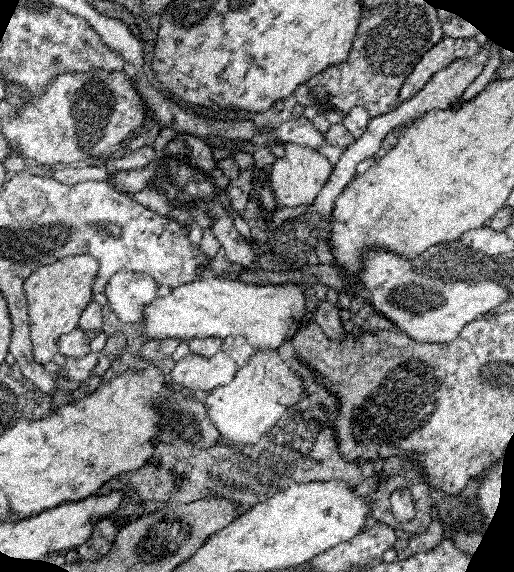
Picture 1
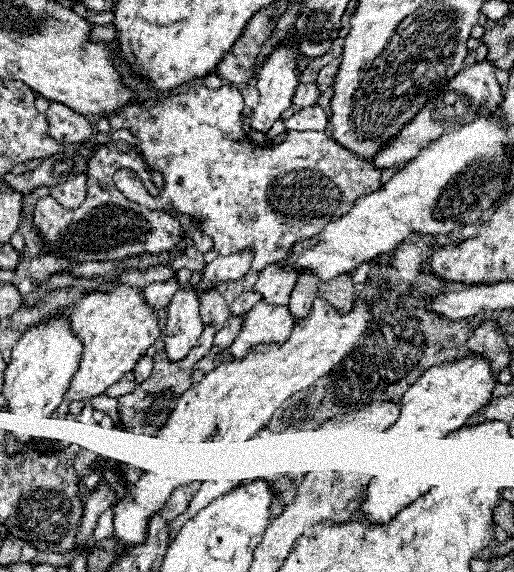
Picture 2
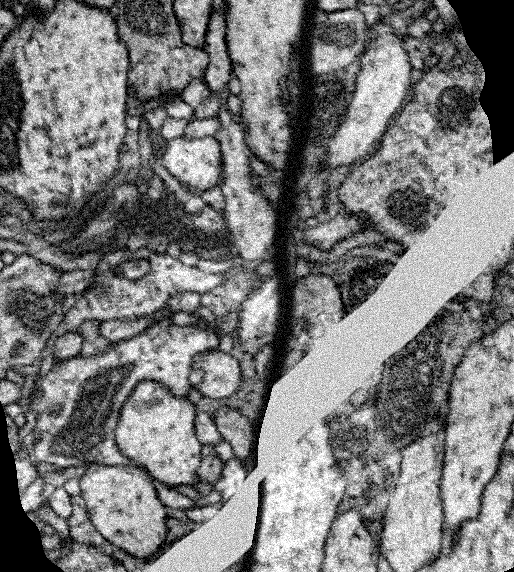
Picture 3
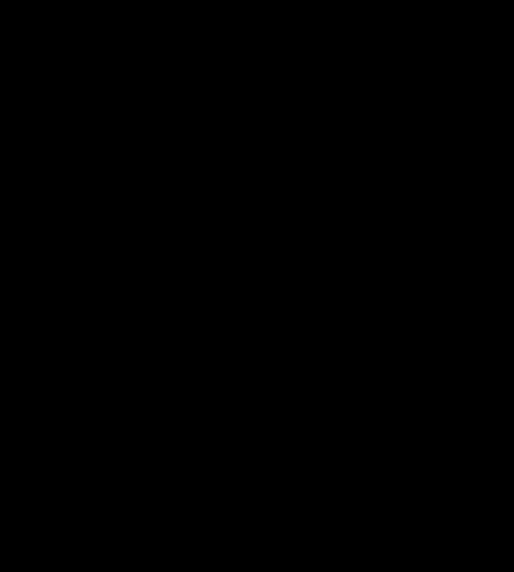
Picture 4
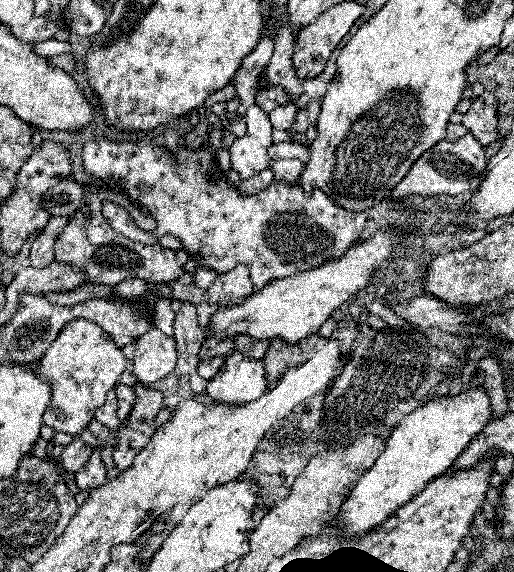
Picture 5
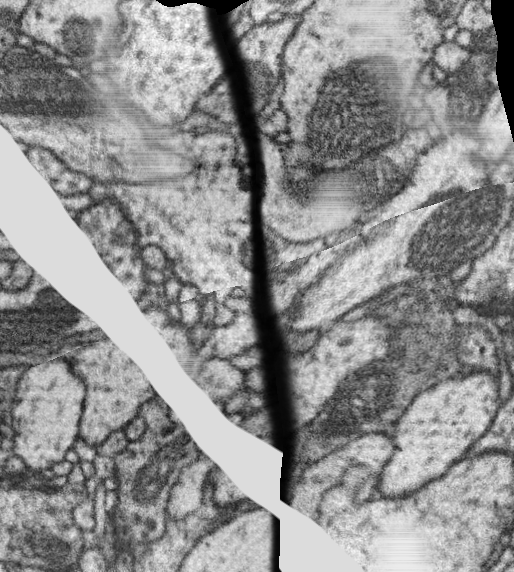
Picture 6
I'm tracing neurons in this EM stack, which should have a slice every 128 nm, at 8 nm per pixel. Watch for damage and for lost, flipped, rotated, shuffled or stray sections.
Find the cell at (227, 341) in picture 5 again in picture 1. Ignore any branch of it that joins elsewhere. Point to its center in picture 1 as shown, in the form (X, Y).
(158, 349)

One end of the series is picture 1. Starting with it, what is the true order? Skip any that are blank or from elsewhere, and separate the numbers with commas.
1, 3, 5, 2, 6

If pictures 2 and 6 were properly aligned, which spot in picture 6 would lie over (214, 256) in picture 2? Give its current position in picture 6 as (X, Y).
(237, 304)

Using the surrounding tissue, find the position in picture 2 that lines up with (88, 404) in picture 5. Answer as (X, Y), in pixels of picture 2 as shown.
(108, 384)

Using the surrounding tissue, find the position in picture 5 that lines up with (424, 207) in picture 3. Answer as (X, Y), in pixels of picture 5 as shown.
(466, 331)

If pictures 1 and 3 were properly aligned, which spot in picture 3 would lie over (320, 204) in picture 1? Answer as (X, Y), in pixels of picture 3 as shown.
(241, 182)

